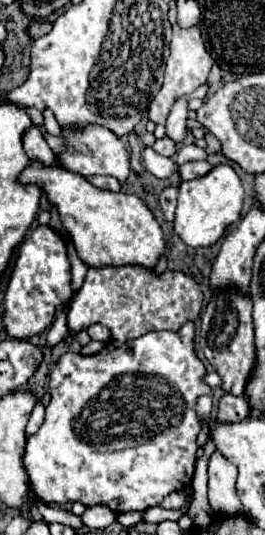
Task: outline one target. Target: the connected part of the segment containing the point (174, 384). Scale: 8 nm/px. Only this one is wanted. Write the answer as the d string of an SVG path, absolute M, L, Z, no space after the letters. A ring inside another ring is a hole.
M187 322L179 332L149 332L141 338L135 338L133 342L111 340L111 342L107 342L107 346L101 352L97 352L93 356L81 356L75 352L63 354L49 376L49 392L53 392L53 394L51 394L51 402L47 404L45 422L41 424L39 432L27 440L27 448L25 448L25 456L23 456L27 474L31 474L31 484L33 484L35 496L39 496L41 500L45 500L49 504L81 502L85 506L93 506L93 504L103 502L109 508L113 508L117 514L121 514L121 512L129 512L129 510L147 510L151 506L159 506L161 500L169 492L183 490L187 484L191 484L193 468L195 468L195 460L197 460L197 456L195 456L197 436L201 430L197 414L195 414L195 400L201 394L211 394L211 388L203 382L207 370L205 370L205 364L195 354L193 338L195 338L195 326L193 326L193 322Z

